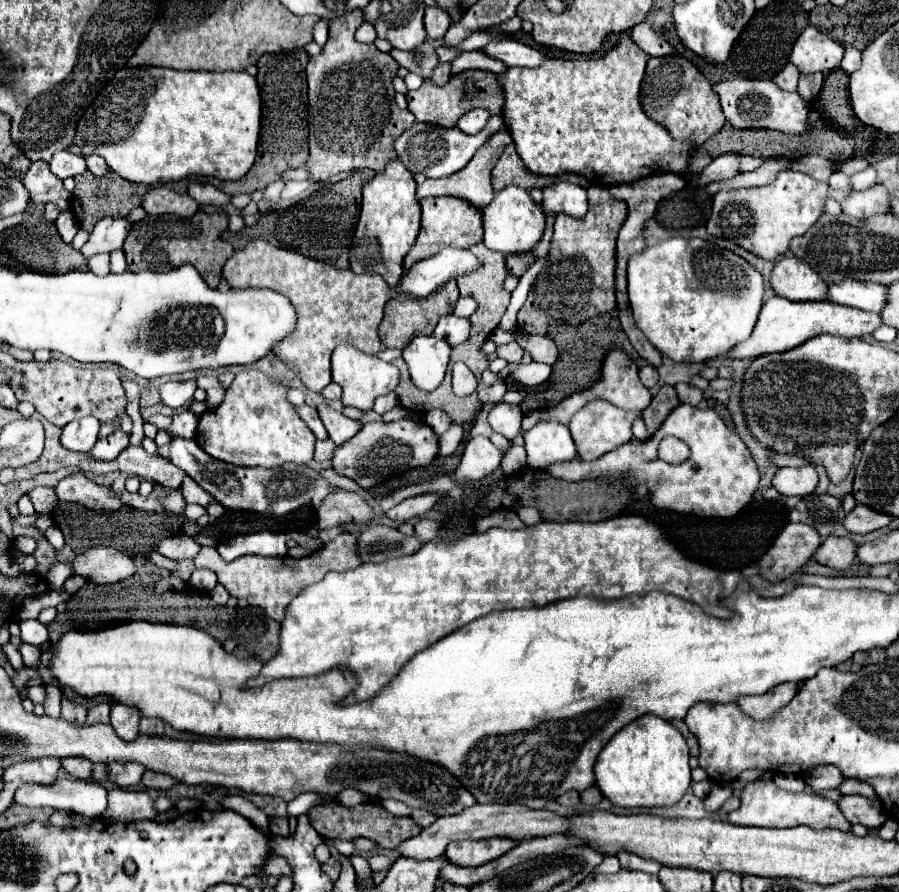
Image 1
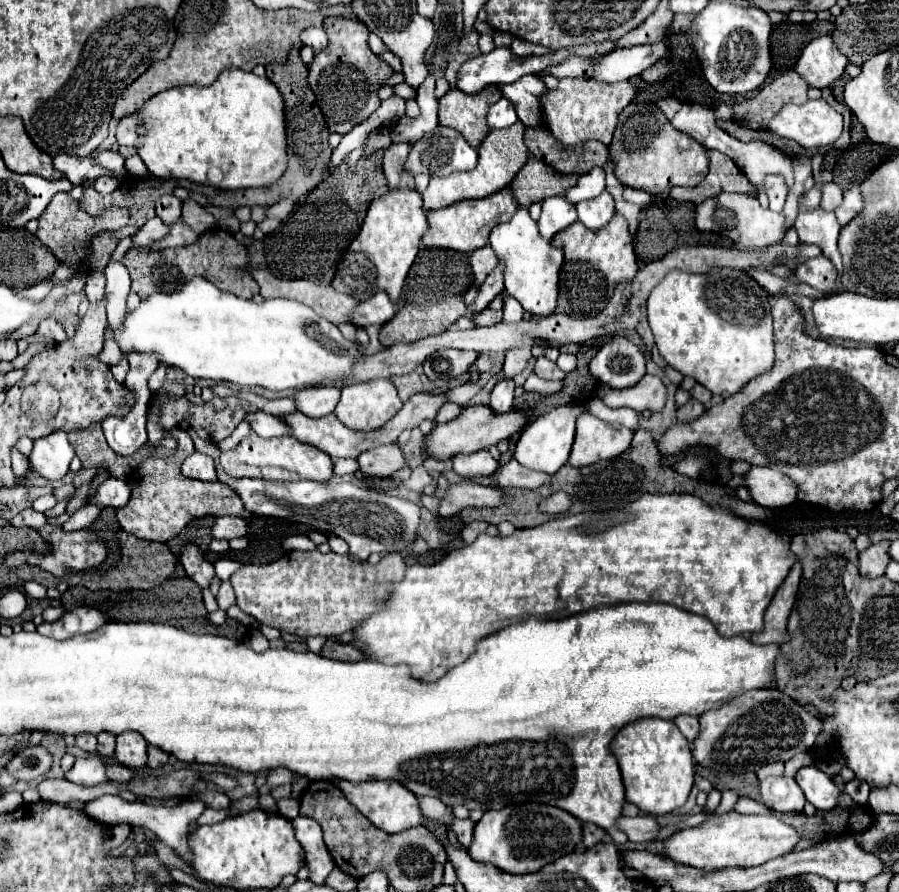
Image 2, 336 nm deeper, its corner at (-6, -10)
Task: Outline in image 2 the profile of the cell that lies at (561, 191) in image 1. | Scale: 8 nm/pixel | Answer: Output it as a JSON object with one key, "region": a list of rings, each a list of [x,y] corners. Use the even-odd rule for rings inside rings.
{"region":[[[602,192],[600,196],[596,196],[592,200],[578,202],[576,212],[578,212],[578,220],[586,228],[600,230],[614,216],[614,200],[612,200],[612,196],[608,192]]]}

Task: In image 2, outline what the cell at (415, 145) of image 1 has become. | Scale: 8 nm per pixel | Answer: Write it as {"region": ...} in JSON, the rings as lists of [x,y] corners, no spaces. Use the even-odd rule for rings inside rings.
{"region":[[[436,126],[432,132],[424,134],[412,144],[404,170],[412,176],[448,176],[456,170],[476,168],[478,154],[460,132],[444,126]]]}

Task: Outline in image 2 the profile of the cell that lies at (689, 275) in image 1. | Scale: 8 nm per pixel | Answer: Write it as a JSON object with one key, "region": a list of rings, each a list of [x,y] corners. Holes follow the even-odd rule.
{"region":[[[714,268],[706,274],[672,270],[648,296],[648,322],[662,358],[684,376],[692,376],[712,394],[736,394],[774,364],[770,294],[744,270]]]}

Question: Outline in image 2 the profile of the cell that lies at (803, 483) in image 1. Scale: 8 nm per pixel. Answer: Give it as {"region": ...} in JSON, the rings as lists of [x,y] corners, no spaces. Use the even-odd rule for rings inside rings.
{"region":[[[752,466],[746,474],[746,488],[756,504],[770,510],[780,510],[798,502],[798,486],[794,480],[768,466]]]}

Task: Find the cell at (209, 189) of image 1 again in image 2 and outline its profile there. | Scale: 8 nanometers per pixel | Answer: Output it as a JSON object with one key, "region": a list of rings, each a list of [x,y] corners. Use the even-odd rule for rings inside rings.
{"region":[[[162,194],[158,198],[156,214],[162,218],[164,224],[174,224],[180,218],[180,198],[174,194]]]}

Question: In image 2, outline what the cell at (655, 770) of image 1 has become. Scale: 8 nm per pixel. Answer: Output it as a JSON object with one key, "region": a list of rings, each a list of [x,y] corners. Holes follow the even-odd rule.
{"region":[[[640,718],[626,724],[612,742],[612,752],[618,758],[626,802],[636,804],[642,812],[662,816],[684,806],[694,786],[694,758],[688,740],[672,720]]]}

